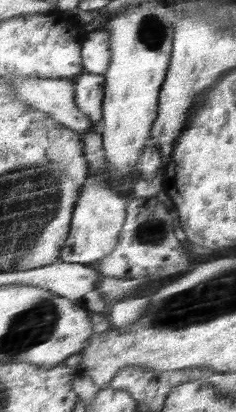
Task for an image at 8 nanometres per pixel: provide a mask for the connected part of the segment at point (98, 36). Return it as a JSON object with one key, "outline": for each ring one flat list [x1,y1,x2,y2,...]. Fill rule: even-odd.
{"outline":[[104,27,87,34,83,42,84,74,104,75,112,65,112,34]]}

